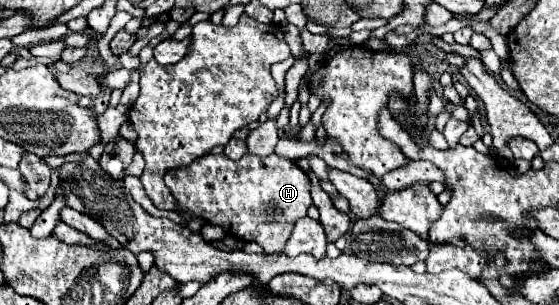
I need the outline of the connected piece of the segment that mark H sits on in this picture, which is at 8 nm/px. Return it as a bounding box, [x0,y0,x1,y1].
[165,155,311,253]

